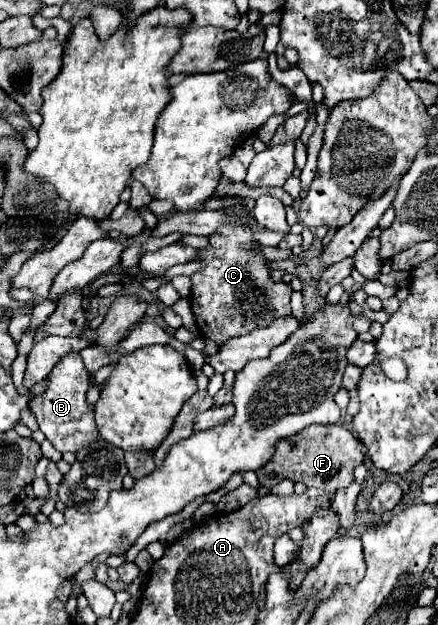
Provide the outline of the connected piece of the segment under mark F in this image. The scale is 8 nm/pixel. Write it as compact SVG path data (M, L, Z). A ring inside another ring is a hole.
M313 424L289 438L281 438L277 442L275 454L265 466L261 466L261 470L257 470L257 476L263 486L275 486L281 480L289 478L293 482L303 482L305 486L315 486L333 494L337 488L343 488L353 480L353 470L363 460L363 444L347 428L339 424Z

